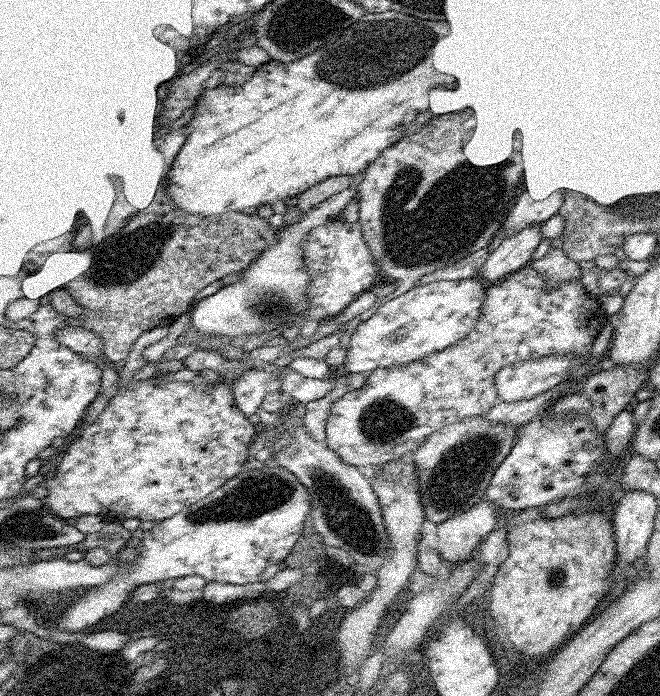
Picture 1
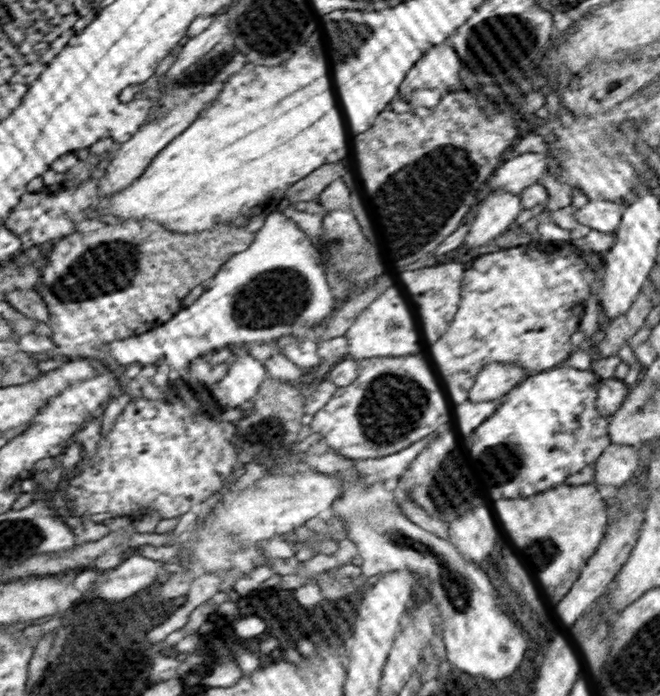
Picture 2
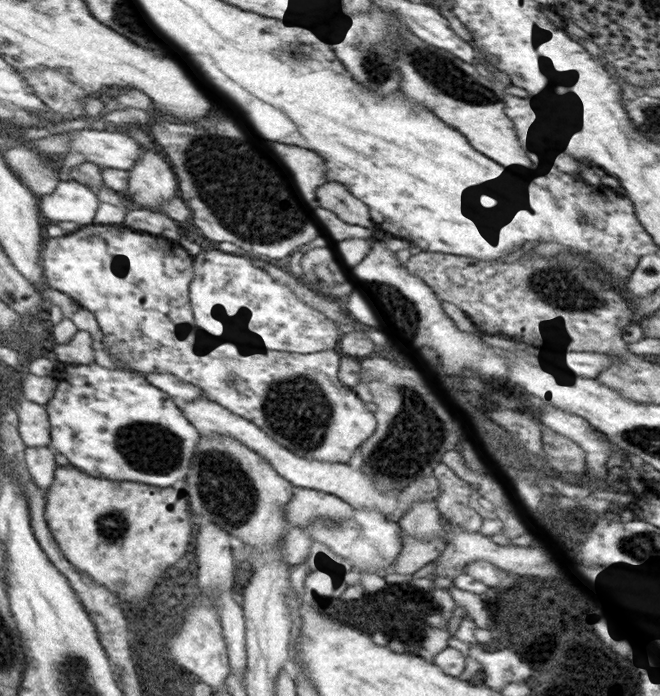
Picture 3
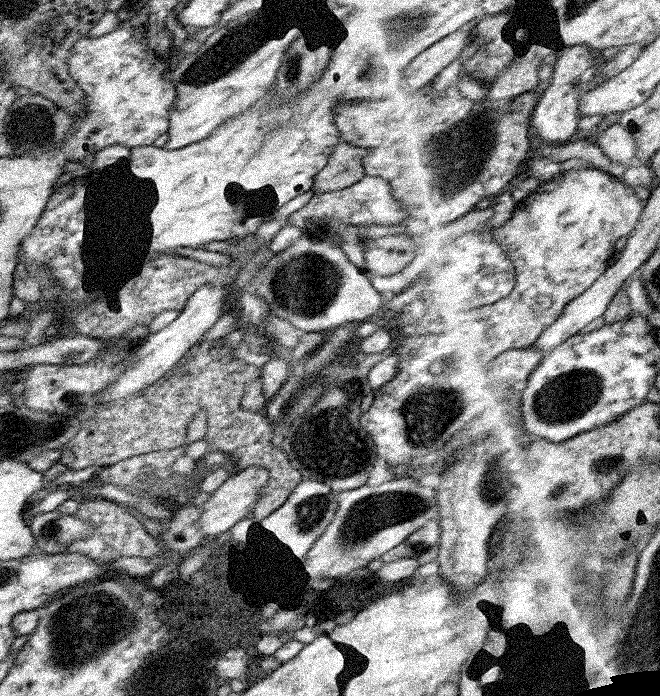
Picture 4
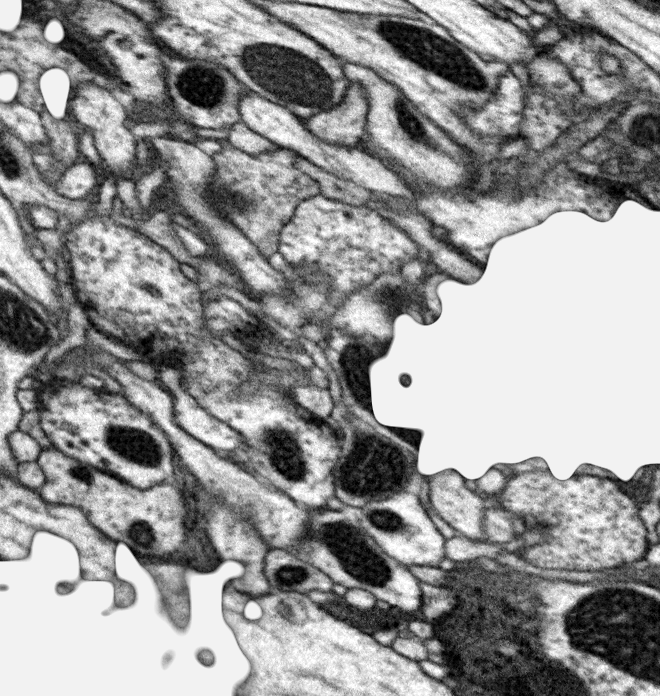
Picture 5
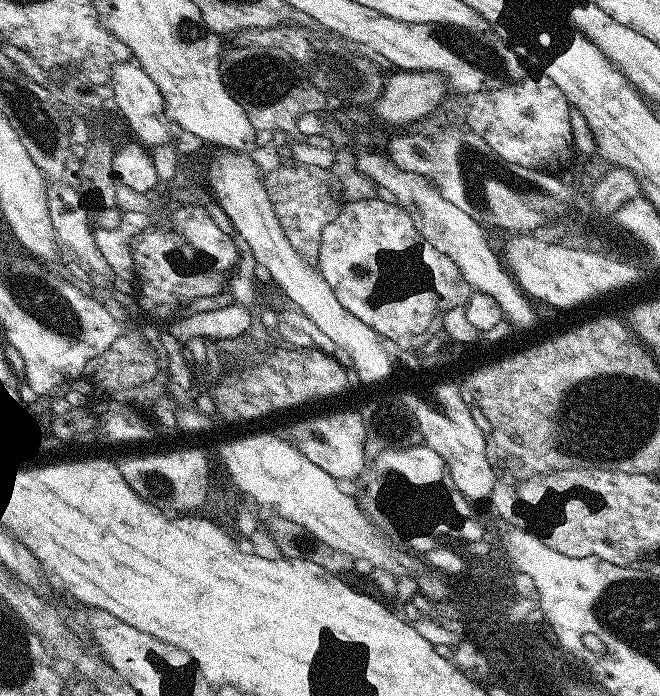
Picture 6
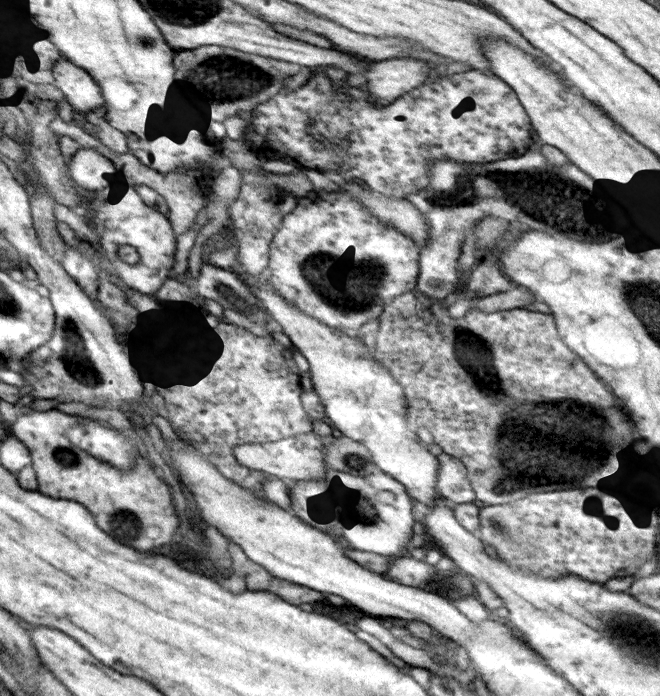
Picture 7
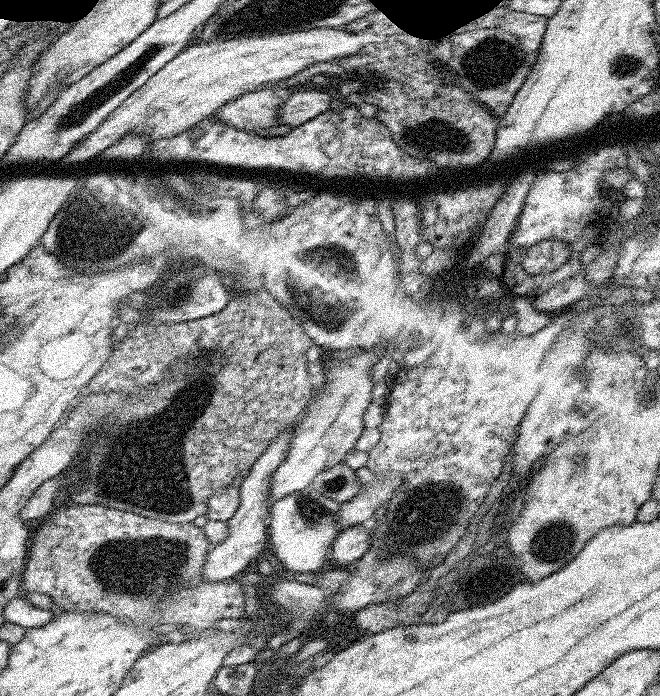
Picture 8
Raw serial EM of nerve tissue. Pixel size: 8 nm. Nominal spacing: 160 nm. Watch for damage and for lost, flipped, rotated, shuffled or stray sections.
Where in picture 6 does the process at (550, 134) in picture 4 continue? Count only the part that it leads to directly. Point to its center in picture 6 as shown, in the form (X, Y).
(136, 95)

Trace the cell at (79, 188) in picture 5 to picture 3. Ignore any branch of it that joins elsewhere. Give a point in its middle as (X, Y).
(71, 202)

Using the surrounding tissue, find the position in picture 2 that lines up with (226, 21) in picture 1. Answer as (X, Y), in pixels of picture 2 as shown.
(194, 20)

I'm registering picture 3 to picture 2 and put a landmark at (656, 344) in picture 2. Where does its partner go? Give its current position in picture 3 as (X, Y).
(4, 338)

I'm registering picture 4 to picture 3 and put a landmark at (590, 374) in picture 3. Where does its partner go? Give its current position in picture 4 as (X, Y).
(103, 361)

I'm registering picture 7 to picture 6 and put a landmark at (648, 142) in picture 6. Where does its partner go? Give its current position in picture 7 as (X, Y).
(600, 126)

